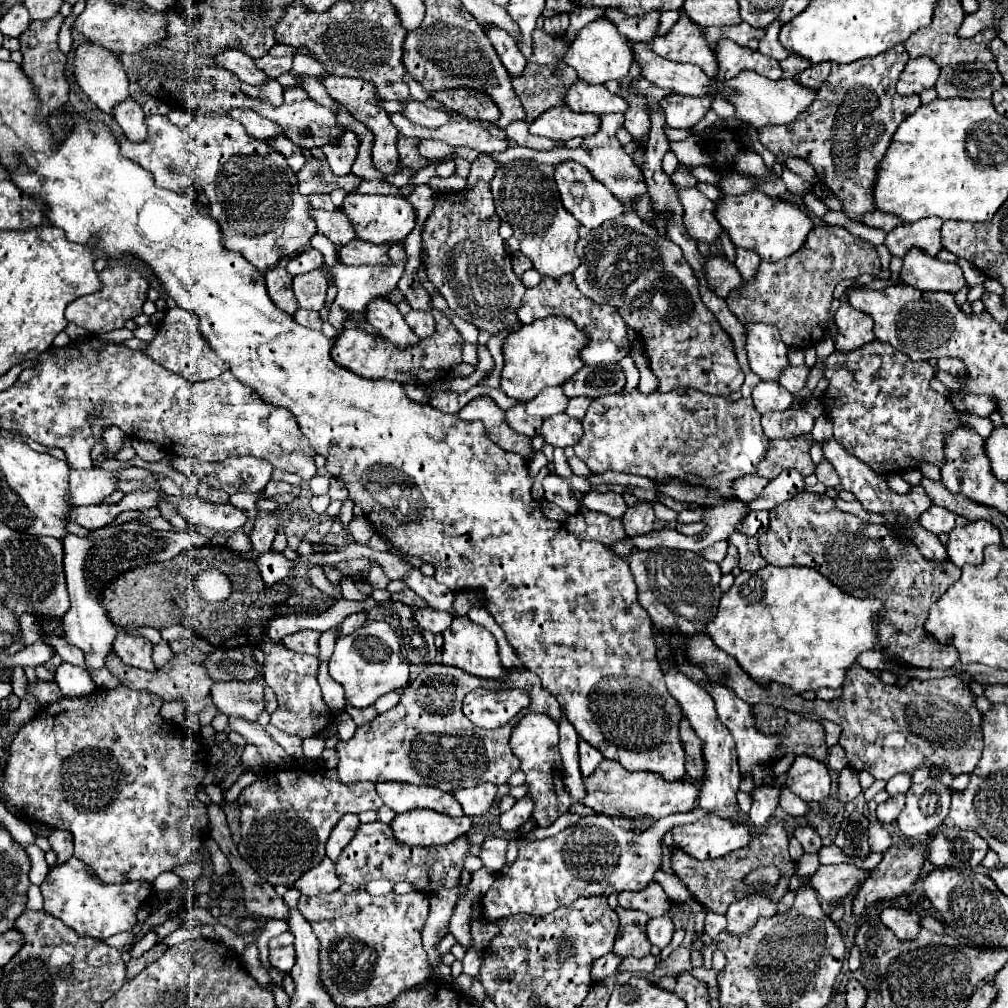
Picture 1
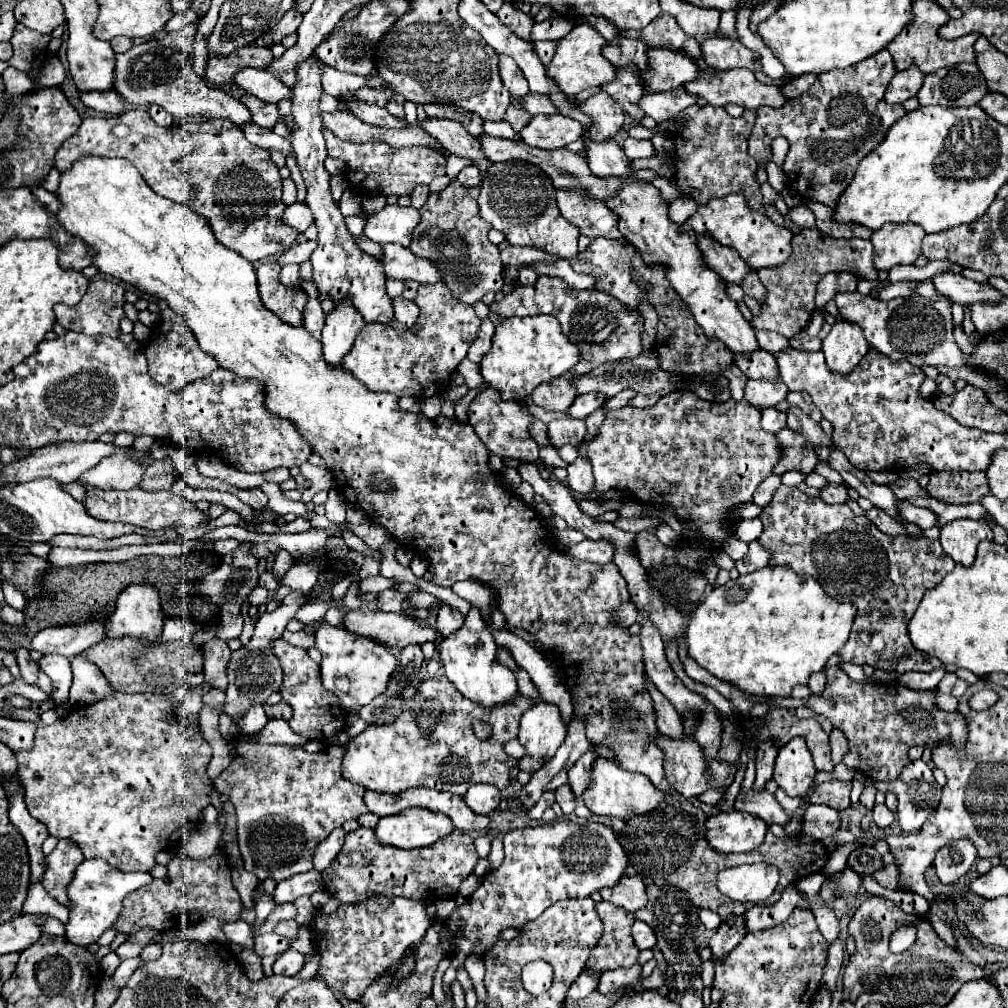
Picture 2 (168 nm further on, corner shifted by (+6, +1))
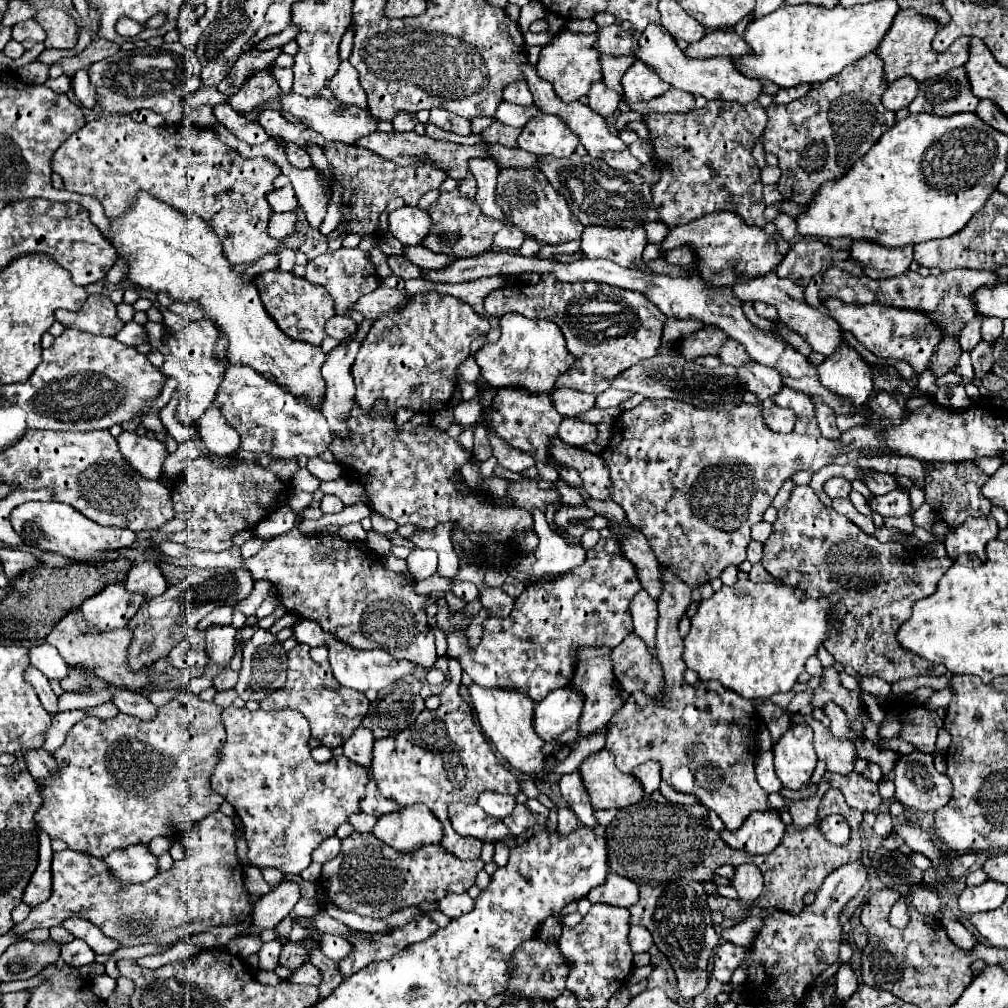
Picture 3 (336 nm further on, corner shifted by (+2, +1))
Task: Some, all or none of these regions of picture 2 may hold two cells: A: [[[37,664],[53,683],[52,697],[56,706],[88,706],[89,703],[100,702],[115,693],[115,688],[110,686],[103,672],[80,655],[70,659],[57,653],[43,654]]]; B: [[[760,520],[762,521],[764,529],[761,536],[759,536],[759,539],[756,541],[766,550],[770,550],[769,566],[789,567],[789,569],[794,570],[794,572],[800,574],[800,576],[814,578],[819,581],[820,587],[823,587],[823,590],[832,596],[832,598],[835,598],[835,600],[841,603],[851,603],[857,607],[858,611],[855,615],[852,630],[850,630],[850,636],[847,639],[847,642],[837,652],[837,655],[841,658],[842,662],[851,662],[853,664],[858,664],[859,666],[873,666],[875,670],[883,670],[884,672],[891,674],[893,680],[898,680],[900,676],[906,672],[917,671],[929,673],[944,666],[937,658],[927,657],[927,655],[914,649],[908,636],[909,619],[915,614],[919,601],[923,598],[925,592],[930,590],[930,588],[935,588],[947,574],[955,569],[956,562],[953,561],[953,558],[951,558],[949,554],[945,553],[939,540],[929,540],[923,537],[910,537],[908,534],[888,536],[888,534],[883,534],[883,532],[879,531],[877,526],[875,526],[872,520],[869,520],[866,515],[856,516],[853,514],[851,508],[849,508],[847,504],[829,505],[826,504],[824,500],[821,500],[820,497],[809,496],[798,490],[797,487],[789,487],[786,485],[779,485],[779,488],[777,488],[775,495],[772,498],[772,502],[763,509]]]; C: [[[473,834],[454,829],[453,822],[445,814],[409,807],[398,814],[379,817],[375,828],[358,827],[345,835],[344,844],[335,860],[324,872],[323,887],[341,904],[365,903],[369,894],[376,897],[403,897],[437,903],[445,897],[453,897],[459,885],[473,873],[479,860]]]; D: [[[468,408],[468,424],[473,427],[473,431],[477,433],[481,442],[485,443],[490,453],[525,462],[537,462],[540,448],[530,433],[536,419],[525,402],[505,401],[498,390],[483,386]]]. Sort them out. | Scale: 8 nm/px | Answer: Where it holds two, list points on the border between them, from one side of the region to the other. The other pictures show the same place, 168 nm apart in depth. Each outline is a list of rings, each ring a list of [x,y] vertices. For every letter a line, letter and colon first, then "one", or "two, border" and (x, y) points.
A: two, border (70, 659), (72, 679), (68, 690), (68, 703)
B: one
C: two, border (372, 829), (374, 835), (382, 843), (406, 849), (425, 847), (439, 837), (454, 831)
D: one

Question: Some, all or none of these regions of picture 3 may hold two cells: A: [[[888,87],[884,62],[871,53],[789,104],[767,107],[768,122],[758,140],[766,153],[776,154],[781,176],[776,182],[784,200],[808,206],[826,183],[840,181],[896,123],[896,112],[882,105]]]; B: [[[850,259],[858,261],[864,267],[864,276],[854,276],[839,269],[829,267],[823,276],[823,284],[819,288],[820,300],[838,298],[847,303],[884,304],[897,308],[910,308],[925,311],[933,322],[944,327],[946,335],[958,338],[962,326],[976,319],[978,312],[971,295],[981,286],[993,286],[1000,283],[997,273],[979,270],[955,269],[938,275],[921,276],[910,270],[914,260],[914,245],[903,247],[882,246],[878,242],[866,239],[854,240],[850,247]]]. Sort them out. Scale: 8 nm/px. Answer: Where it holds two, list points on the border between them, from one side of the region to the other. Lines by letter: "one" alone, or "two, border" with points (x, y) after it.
A: one
B: two, border (909, 270), (907, 269), (899, 275), (883, 279), (872, 279), (868, 276), (863, 276)

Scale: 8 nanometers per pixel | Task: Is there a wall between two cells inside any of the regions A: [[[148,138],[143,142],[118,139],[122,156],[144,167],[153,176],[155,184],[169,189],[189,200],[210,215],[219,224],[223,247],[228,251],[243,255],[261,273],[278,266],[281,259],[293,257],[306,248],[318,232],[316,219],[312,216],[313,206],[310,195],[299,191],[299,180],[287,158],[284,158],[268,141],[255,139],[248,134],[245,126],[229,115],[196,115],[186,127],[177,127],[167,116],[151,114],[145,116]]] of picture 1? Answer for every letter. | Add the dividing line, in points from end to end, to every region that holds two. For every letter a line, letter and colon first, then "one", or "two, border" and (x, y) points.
A: one

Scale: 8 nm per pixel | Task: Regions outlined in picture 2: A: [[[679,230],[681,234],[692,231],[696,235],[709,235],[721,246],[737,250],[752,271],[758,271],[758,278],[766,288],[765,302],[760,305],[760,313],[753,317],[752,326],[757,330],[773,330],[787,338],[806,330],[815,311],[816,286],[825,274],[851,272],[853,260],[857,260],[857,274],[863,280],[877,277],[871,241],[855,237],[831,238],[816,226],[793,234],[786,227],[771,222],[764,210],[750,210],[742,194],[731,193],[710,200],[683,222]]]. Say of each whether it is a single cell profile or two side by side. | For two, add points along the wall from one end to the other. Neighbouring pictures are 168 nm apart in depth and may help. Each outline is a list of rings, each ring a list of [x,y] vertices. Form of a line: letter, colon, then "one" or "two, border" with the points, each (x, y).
A: two, border (794, 234), (791, 237), (790, 254), (779, 265), (767, 266), (757, 270)

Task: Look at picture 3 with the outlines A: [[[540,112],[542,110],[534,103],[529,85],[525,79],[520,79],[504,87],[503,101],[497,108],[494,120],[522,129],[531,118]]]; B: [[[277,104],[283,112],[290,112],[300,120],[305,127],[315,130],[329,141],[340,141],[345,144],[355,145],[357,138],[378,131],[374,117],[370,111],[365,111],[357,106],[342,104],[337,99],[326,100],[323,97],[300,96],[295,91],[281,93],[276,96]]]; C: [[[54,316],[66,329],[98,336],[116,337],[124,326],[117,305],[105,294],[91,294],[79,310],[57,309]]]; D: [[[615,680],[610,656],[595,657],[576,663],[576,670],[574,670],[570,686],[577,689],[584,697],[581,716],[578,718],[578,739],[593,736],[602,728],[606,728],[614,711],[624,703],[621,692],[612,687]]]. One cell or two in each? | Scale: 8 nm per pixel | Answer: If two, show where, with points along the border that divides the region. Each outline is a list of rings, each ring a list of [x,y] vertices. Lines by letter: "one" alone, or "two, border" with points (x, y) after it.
A: two, border (503, 101), (523, 105), (533, 104)
B: one
C: one
D: one

